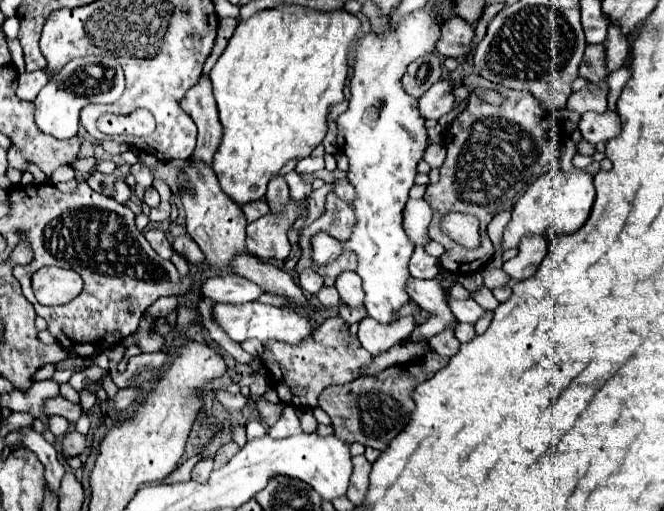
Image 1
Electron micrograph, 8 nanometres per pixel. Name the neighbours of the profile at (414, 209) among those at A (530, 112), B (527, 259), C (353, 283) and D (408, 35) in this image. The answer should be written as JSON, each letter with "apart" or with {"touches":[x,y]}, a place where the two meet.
{"A":{"touches":[431,218]},"B":"apart","C":"apart","D":{"touches":[401,224]}}

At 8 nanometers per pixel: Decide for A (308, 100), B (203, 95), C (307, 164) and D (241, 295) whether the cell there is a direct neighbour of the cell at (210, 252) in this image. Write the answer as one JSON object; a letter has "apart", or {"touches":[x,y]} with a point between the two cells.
{"A":{"touches":[222,189]},"B":{"touches":[200,161]},"C":"apart","D":{"touches":[221,272]}}

